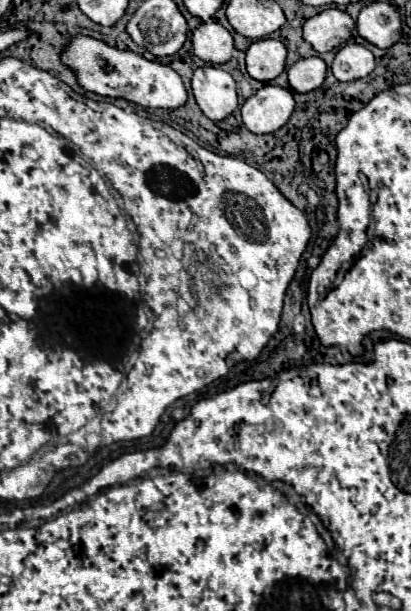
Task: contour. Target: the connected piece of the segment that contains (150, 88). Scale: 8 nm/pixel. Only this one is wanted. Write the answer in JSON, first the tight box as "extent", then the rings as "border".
{"extent":[63,37,187,109],"border":[[[73,37],[67,51],[63,53],[63,63],[77,73],[79,85],[91,93],[107,97],[123,97],[141,107],[165,107],[175,109],[185,105],[187,89],[181,77],[167,65],[143,59],[133,51],[119,51],[93,37]]]}

